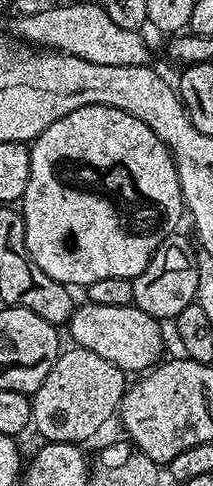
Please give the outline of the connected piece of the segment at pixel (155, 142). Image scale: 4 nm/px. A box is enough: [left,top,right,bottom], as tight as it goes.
[18,105,186,285]

